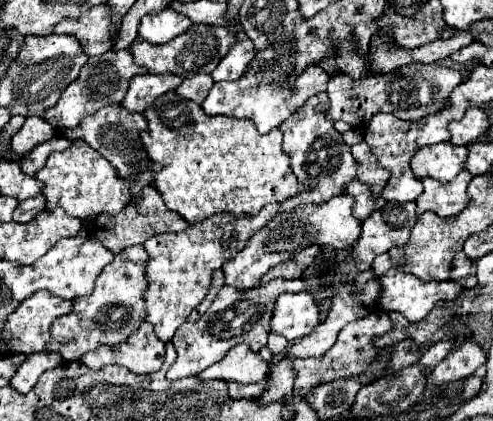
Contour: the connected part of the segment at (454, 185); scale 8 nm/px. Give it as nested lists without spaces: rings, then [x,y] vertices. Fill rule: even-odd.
[[[461,171],[449,183],[439,183],[431,177],[421,179],[425,191],[417,199],[417,213],[421,215],[425,211],[433,211],[443,219],[459,215],[471,203],[467,195],[467,185],[471,179],[473,177],[467,171]]]

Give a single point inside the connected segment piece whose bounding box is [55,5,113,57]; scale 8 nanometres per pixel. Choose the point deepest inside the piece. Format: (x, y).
(93, 29)

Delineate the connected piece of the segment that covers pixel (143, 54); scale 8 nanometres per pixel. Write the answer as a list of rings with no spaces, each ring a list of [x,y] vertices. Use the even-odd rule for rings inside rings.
[[[195,25],[187,33],[175,37],[175,41],[169,41],[167,45],[147,45],[147,41],[139,41],[139,37],[131,43],[131,51],[137,65],[143,65],[153,75],[171,73],[171,75],[183,75],[191,77],[195,73],[213,73],[213,69],[219,65],[219,61],[225,57],[225,53],[231,49],[231,45],[237,43],[237,35],[231,33],[227,27],[209,27],[209,25]]]

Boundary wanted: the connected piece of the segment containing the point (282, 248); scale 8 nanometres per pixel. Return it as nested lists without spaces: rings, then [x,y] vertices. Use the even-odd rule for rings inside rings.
[[[337,195],[323,205],[301,205],[291,211],[279,213],[271,219],[269,225],[259,229],[245,245],[243,251],[237,253],[237,257],[229,259],[223,265],[225,273],[225,285],[239,287],[239,289],[251,289],[261,283],[261,277],[273,267],[287,259],[291,259],[299,249],[307,245],[329,245],[333,249],[349,249],[359,239],[361,233],[361,221],[353,217],[353,201],[347,195]]]

